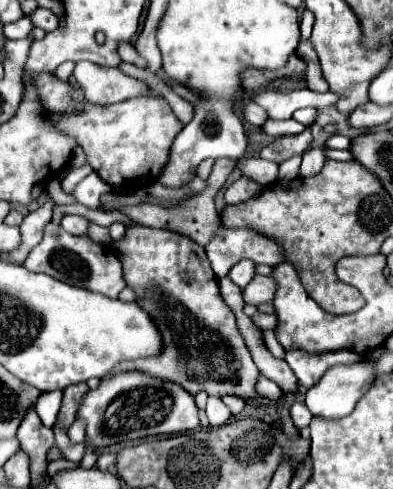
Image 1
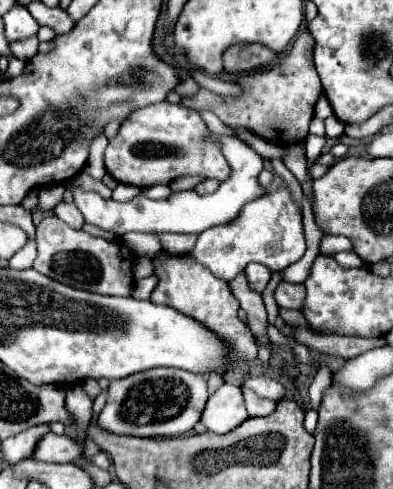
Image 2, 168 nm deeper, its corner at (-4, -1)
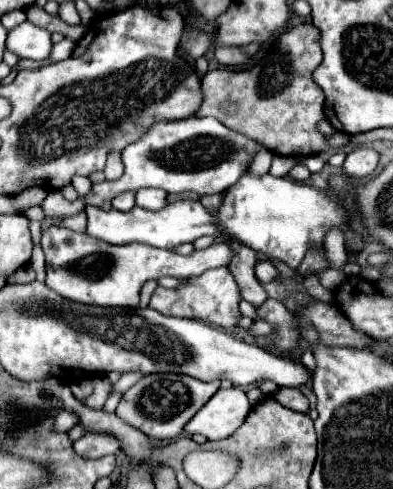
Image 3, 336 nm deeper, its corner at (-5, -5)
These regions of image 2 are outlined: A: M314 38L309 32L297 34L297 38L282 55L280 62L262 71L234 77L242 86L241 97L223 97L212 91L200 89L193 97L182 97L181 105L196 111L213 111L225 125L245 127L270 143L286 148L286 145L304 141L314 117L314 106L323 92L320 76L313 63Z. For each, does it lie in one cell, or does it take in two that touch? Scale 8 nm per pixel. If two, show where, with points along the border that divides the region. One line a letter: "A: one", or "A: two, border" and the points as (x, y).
A: one

